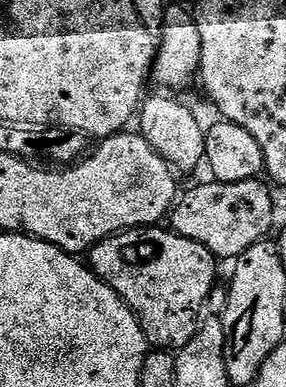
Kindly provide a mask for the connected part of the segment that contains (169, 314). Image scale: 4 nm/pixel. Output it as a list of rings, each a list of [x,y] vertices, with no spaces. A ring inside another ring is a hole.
[[[153,225],[150,227],[133,227],[130,231],[120,231],[101,243],[95,243],[90,252],[92,272],[118,297],[129,309],[136,314],[142,333],[148,338],[149,344],[156,349],[179,349],[194,338],[201,322],[208,298],[212,295],[213,287],[217,286],[216,256],[206,249],[206,245],[198,245],[198,241],[190,241],[177,235],[171,229]]]

